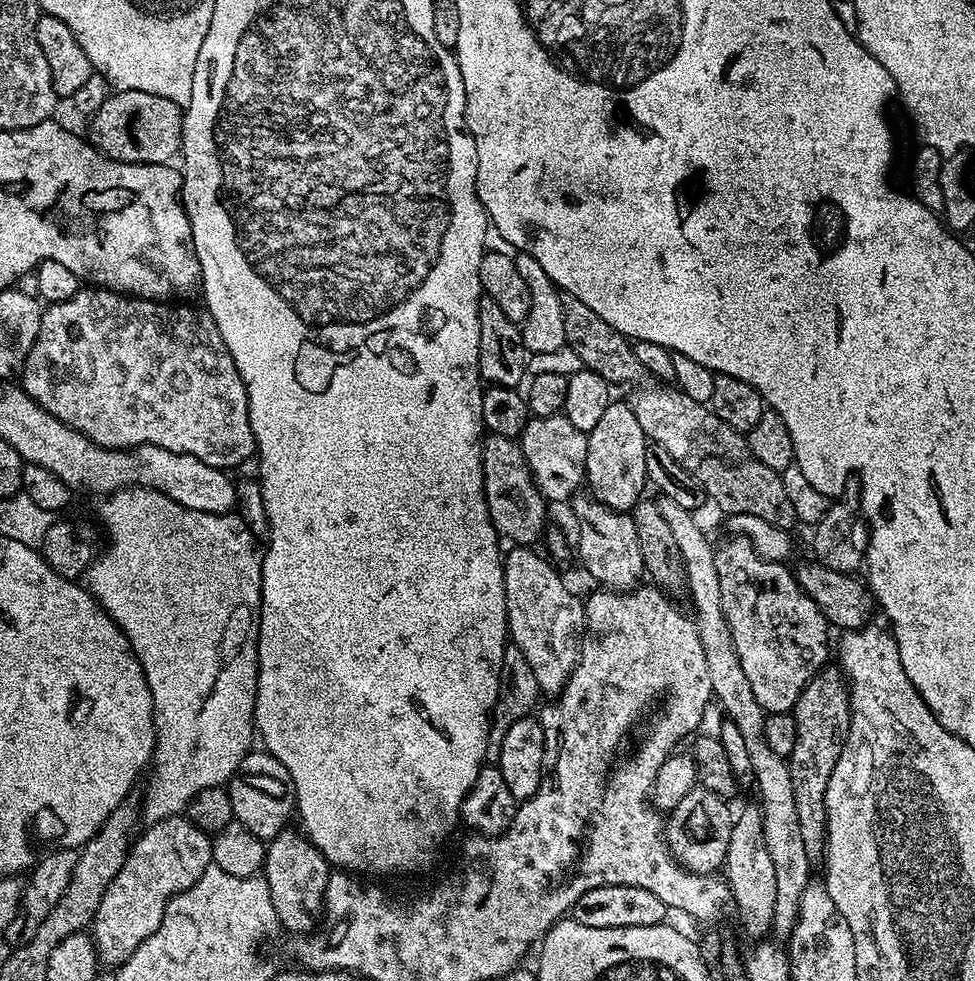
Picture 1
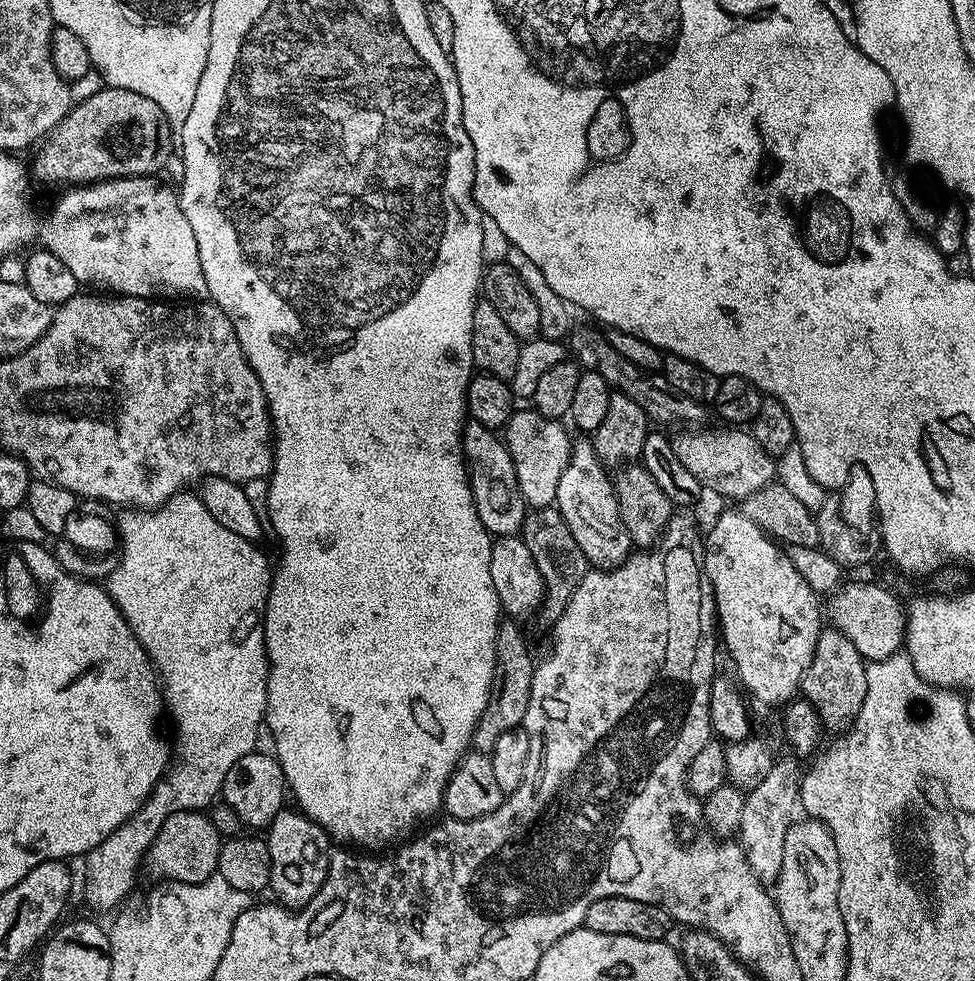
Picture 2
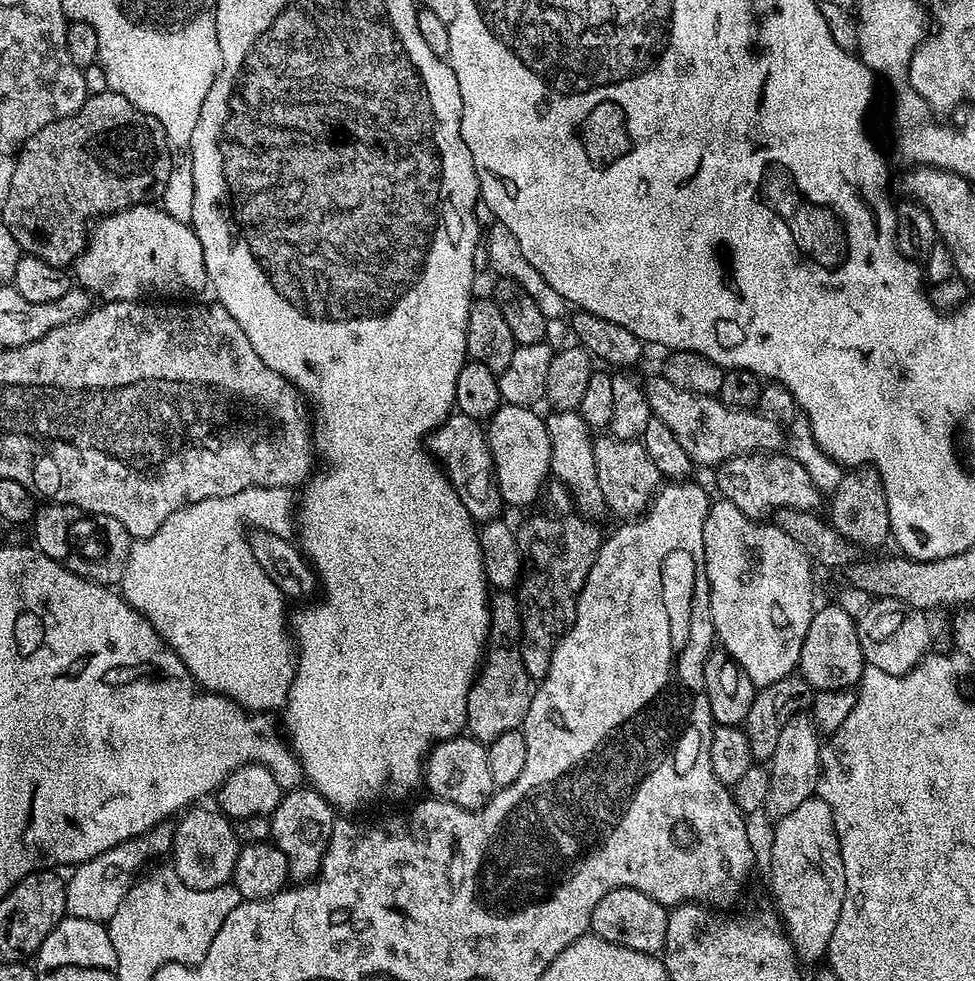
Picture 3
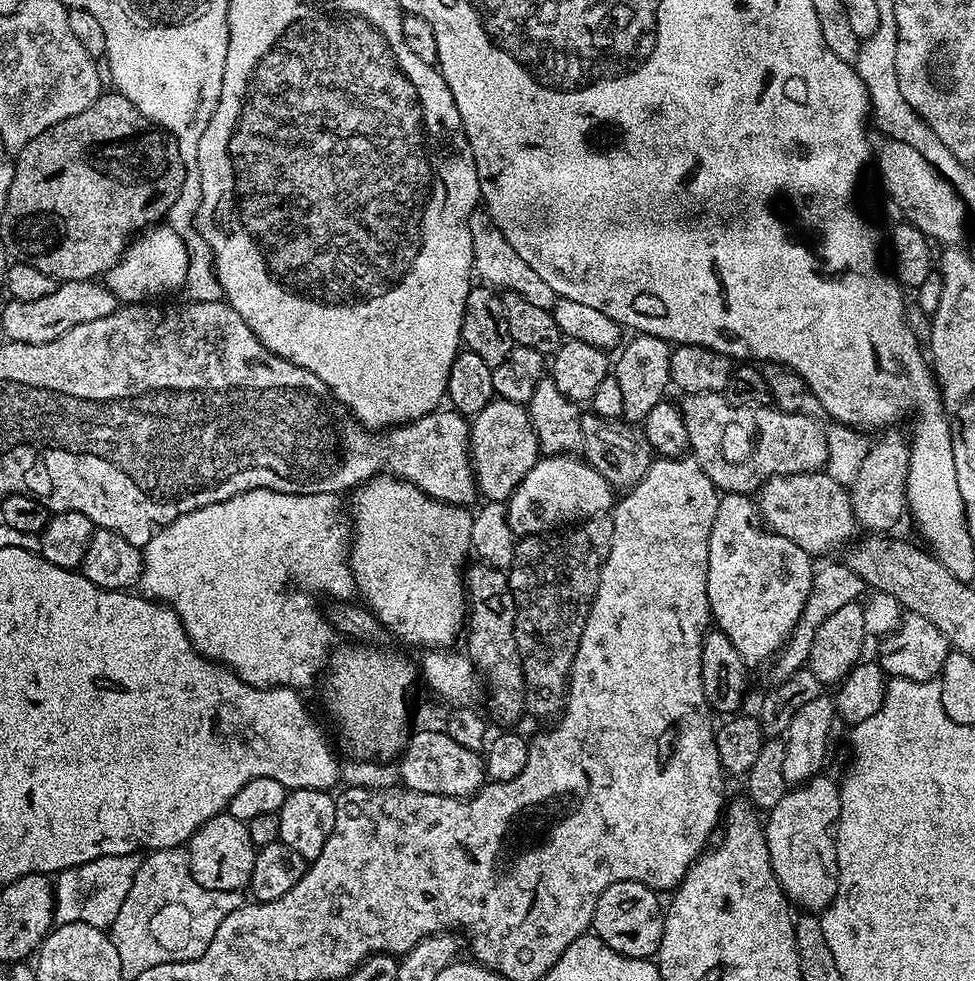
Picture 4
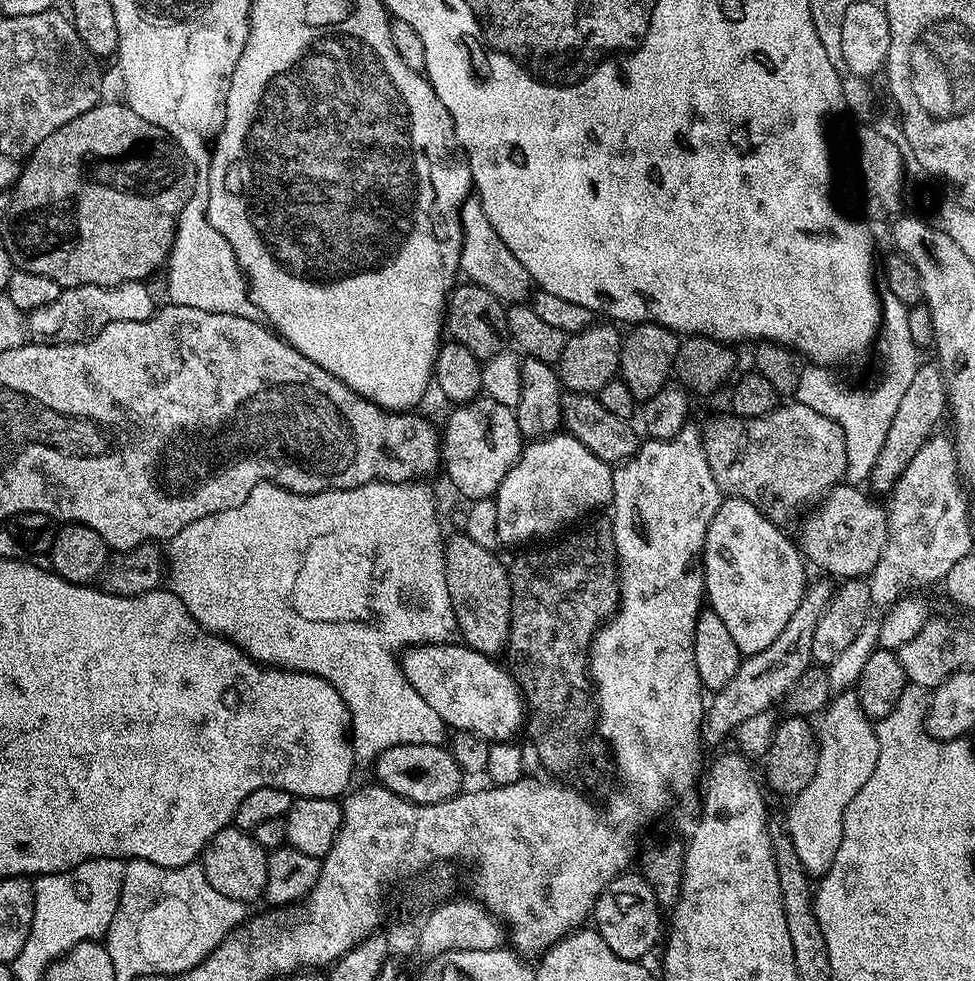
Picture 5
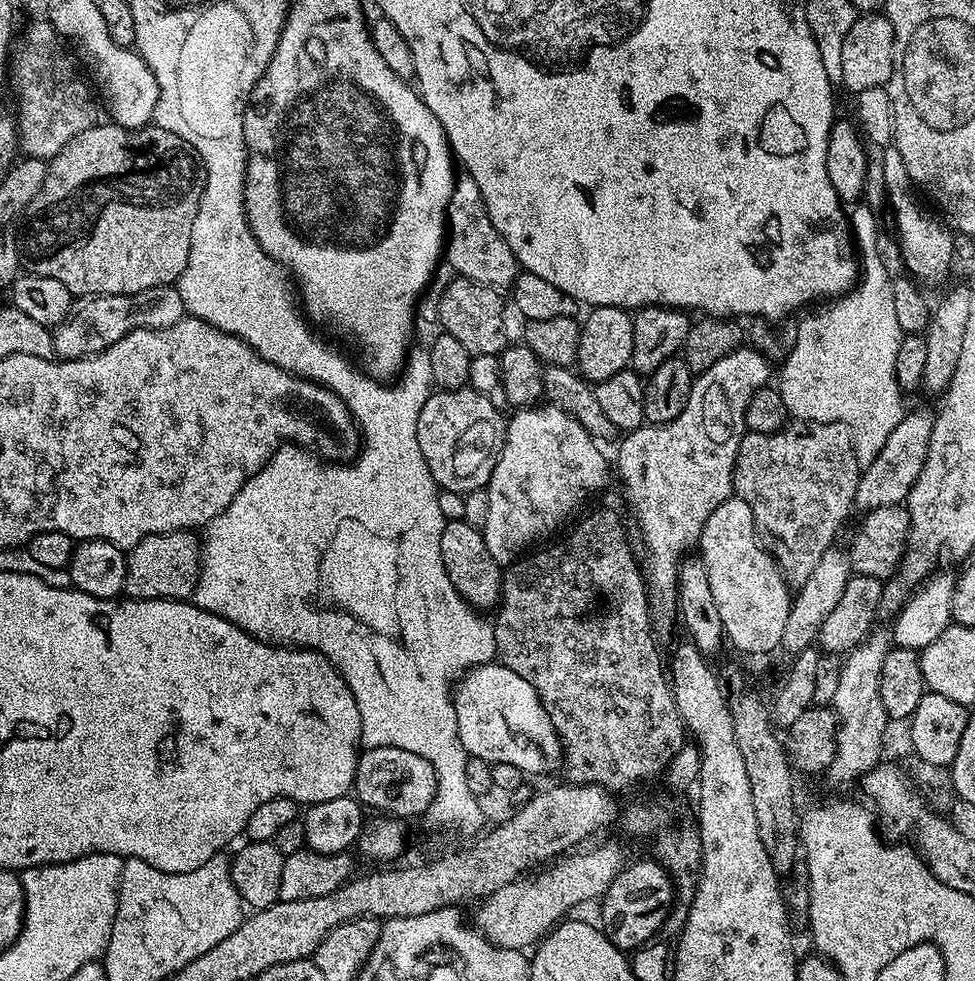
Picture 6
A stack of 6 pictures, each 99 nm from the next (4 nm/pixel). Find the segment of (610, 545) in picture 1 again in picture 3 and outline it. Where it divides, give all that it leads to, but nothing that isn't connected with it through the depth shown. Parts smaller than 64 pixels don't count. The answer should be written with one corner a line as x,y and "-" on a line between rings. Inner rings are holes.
552,410
549,413
544,425
550,434
551,475
568,489
574,497
575,507
585,517
597,518
596,516
605,515
602,490
598,487
598,473
594,471
594,436
587,422
576,410
570,412

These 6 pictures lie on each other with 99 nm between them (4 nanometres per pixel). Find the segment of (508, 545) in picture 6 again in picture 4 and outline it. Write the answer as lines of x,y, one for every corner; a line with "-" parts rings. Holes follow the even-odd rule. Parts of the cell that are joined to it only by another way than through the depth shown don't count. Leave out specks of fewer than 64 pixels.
575,455
544,456
537,460
530,474
522,478
506,503
508,525
517,538
543,536
546,532
575,526
591,516
607,513
614,504
614,489
608,485
606,478
602,478
602,474
598,474
598,470

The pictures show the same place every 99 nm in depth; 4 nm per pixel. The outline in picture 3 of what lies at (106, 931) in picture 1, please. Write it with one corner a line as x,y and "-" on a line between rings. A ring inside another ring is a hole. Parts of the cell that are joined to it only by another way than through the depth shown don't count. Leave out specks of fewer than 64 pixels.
192,806
179,817
180,825
175,825
172,833
171,867
175,868
178,878
194,882
198,890
214,890
229,883
234,874
234,862
242,847
236,837
233,821
223,812
212,808

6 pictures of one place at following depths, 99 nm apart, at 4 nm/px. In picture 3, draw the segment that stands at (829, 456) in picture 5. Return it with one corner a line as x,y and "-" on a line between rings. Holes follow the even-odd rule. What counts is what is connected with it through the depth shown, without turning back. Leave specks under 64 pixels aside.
656,374
649,384
647,382
646,393
653,417
670,426
686,454
690,454
693,465
719,466
735,456
772,454
785,447
785,429
759,410
728,408
717,397
678,390
678,386
666,382
663,374

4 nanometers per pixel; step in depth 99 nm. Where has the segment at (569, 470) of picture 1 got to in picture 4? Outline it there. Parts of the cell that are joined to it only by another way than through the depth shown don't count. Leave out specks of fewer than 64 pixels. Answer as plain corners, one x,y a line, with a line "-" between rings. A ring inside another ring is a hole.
493,398
486,410
471,417
470,451
472,468
476,472
476,487
485,501
507,501
542,456
534,426
530,426
527,407
499,398

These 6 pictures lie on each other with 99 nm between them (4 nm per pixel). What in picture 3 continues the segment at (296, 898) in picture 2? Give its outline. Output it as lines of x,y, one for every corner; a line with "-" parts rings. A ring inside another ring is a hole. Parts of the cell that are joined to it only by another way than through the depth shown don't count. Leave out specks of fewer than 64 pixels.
311,786
285,791
271,814
271,839
288,859
288,875
296,882
312,882
320,874
320,867
328,853
328,839
337,813
324,795

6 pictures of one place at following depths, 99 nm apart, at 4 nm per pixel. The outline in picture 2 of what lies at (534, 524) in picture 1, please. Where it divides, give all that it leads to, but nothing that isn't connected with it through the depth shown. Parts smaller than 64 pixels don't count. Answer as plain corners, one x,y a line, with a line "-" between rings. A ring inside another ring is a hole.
469,419
465,423
460,445
464,447
468,481
472,483
474,502
482,518
482,526
486,526
493,537
517,535
524,527
526,505
518,490
518,474
514,474
514,462
503,439
493,429

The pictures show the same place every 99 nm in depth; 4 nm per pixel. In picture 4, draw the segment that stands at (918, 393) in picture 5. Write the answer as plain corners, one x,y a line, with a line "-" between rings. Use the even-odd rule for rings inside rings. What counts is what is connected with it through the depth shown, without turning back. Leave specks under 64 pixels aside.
888,430
883,433
884,436
881,438
880,441
873,443
871,447
868,449
868,453
866,454
866,458
862,458
862,466
858,466
858,474
854,477
854,482
850,486
850,495
852,497
852,510
854,512
854,518
856,519
857,525
861,529
865,528
865,533
868,534
888,534
891,533
893,530
892,527
895,526
896,523
899,522
900,519
905,519
906,516
906,501
904,499
904,487
908,485
908,449
910,447
909,441
907,439
904,440
902,437
899,436
898,433
896,433
896,430

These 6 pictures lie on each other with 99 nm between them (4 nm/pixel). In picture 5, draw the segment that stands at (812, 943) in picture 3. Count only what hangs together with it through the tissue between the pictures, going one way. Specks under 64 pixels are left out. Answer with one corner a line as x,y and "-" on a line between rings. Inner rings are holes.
845,690
833,695
828,707
819,713
818,751
816,753
816,773
810,778
810,786
796,793
788,808
786,831
794,842
794,851
807,870
809,877
820,878
830,870
834,854
844,833
846,806
870,782
874,766
878,766
878,738
876,726
862,709
855,691

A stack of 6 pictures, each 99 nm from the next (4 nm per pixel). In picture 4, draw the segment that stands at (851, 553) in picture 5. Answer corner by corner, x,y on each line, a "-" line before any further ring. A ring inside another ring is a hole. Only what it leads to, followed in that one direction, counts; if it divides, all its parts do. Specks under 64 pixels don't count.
823,470
771,476
755,493
754,508
763,527
782,538
790,538
790,542
813,558
824,556
835,548
843,549
858,532
849,489
834,482

